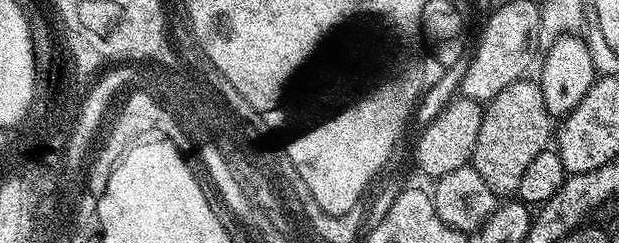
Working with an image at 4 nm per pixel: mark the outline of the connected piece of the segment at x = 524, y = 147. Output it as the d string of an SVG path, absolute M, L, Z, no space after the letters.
M523 79L504 87L496 99L492 99L482 111L480 123L480 136L476 139L476 151L472 158L472 164L476 171L480 171L480 179L492 187L492 191L499 198L506 199L517 194L520 187L520 178L524 175L528 163L540 155L540 151L547 148L552 141L552 118L548 107L544 107L544 91L538 86L537 80Z

